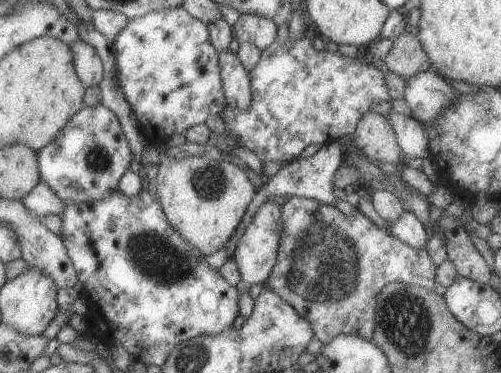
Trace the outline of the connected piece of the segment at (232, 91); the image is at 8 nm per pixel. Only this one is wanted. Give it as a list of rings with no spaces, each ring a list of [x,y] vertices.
[[[227,49],[220,53],[220,77],[227,106],[244,111],[251,106],[250,74],[237,54]]]

